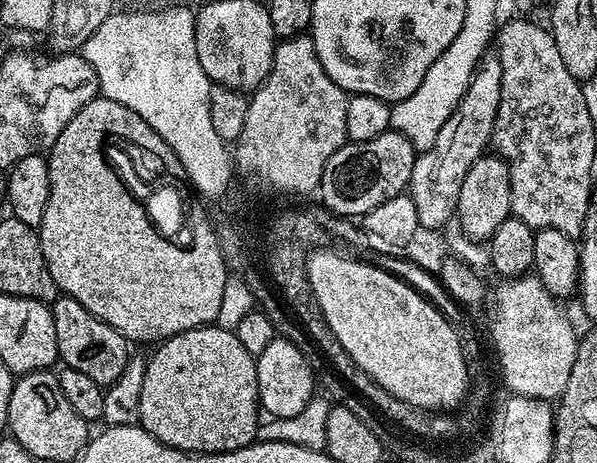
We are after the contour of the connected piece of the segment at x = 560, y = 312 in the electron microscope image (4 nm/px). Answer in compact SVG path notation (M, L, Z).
M535 275L510 277L500 282L493 297L493 322L489 333L497 348L501 377L510 394L553 403L567 387L567 375L575 367L579 333L573 330L560 300L543 287Z

